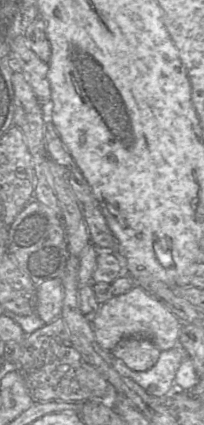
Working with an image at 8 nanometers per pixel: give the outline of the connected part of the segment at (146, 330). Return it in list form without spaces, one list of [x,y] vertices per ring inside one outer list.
[[[137,285],[102,304],[92,326],[97,343],[105,351],[112,351],[121,340],[129,337],[149,339],[161,352],[167,351],[179,345],[182,329],[181,321],[173,313]]]

